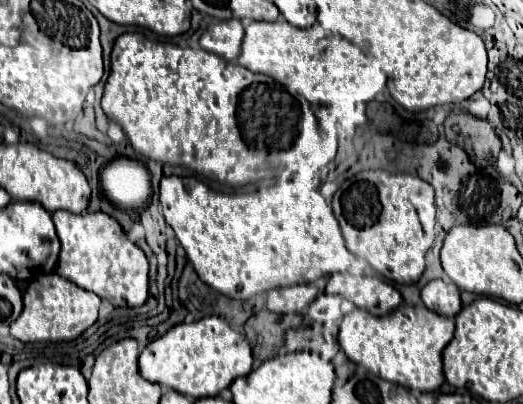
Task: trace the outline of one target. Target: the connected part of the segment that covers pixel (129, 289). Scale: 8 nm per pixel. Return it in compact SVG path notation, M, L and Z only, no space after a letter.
M58 210L52 214L56 234L62 250L56 266L56 274L74 282L76 286L98 294L114 306L142 306L148 300L148 258L130 242L122 226L108 214L70 214Z

